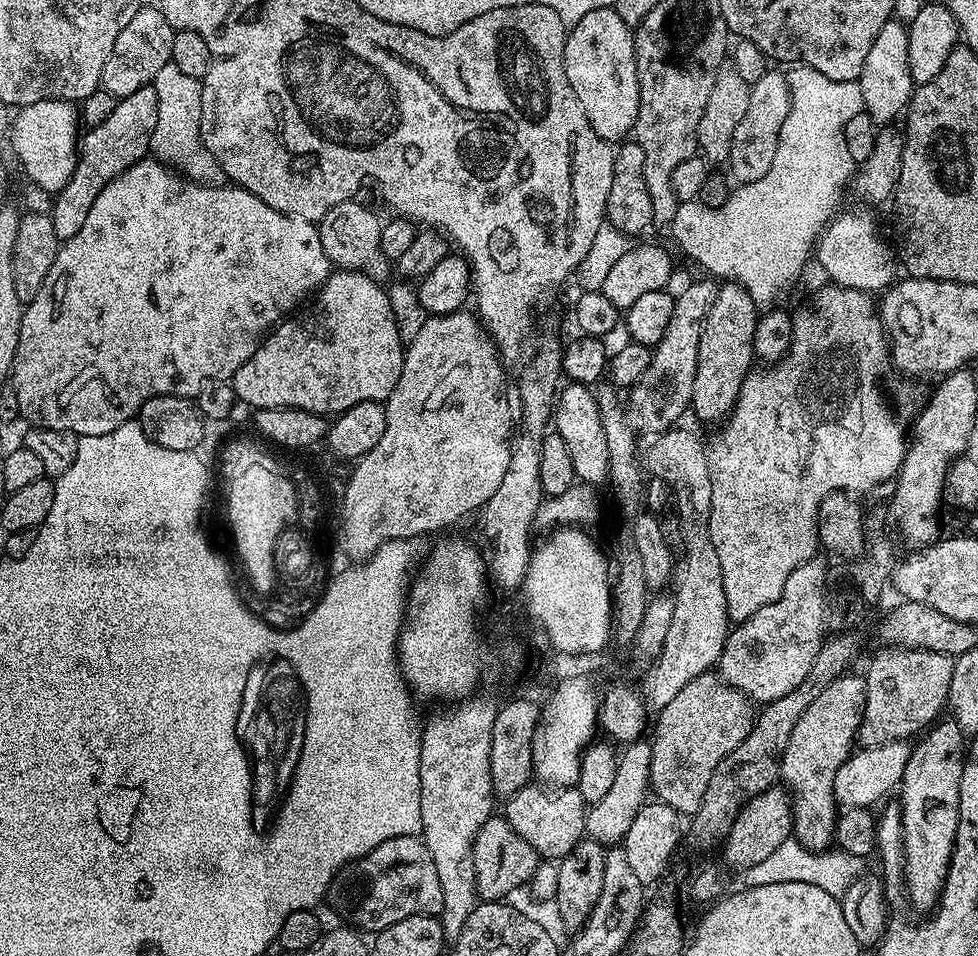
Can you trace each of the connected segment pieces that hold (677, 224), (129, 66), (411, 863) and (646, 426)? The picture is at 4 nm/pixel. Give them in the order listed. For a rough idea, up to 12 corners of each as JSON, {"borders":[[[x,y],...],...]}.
{"borders":[[[787,73],[773,165],[676,244],[757,309],[812,260],[858,165],[857,81]],[[141,7],[118,34],[101,85],[117,98],[169,64],[177,29]],[[420,836],[341,868],[336,908],[368,934],[439,917],[442,882]],[[703,278],[674,304],[650,366],[630,390],[641,433],[689,411],[698,342],[716,286]]]}

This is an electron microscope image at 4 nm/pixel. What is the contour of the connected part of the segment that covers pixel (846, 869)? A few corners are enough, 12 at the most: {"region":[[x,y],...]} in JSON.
{"region":[[795,838],[743,869],[749,888],[810,882],[839,898],[865,861]]}

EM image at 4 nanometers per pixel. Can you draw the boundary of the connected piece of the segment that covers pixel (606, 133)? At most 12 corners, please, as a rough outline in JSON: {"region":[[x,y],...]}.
{"region":[[590,10],[564,38],[566,78],[594,134],[633,135],[633,29]]}

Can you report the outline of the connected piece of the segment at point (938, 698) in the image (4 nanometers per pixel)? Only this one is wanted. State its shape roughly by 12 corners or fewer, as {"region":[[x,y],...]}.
{"region":[[880,652],[864,676],[865,748],[911,741],[945,711],[955,659]]}

